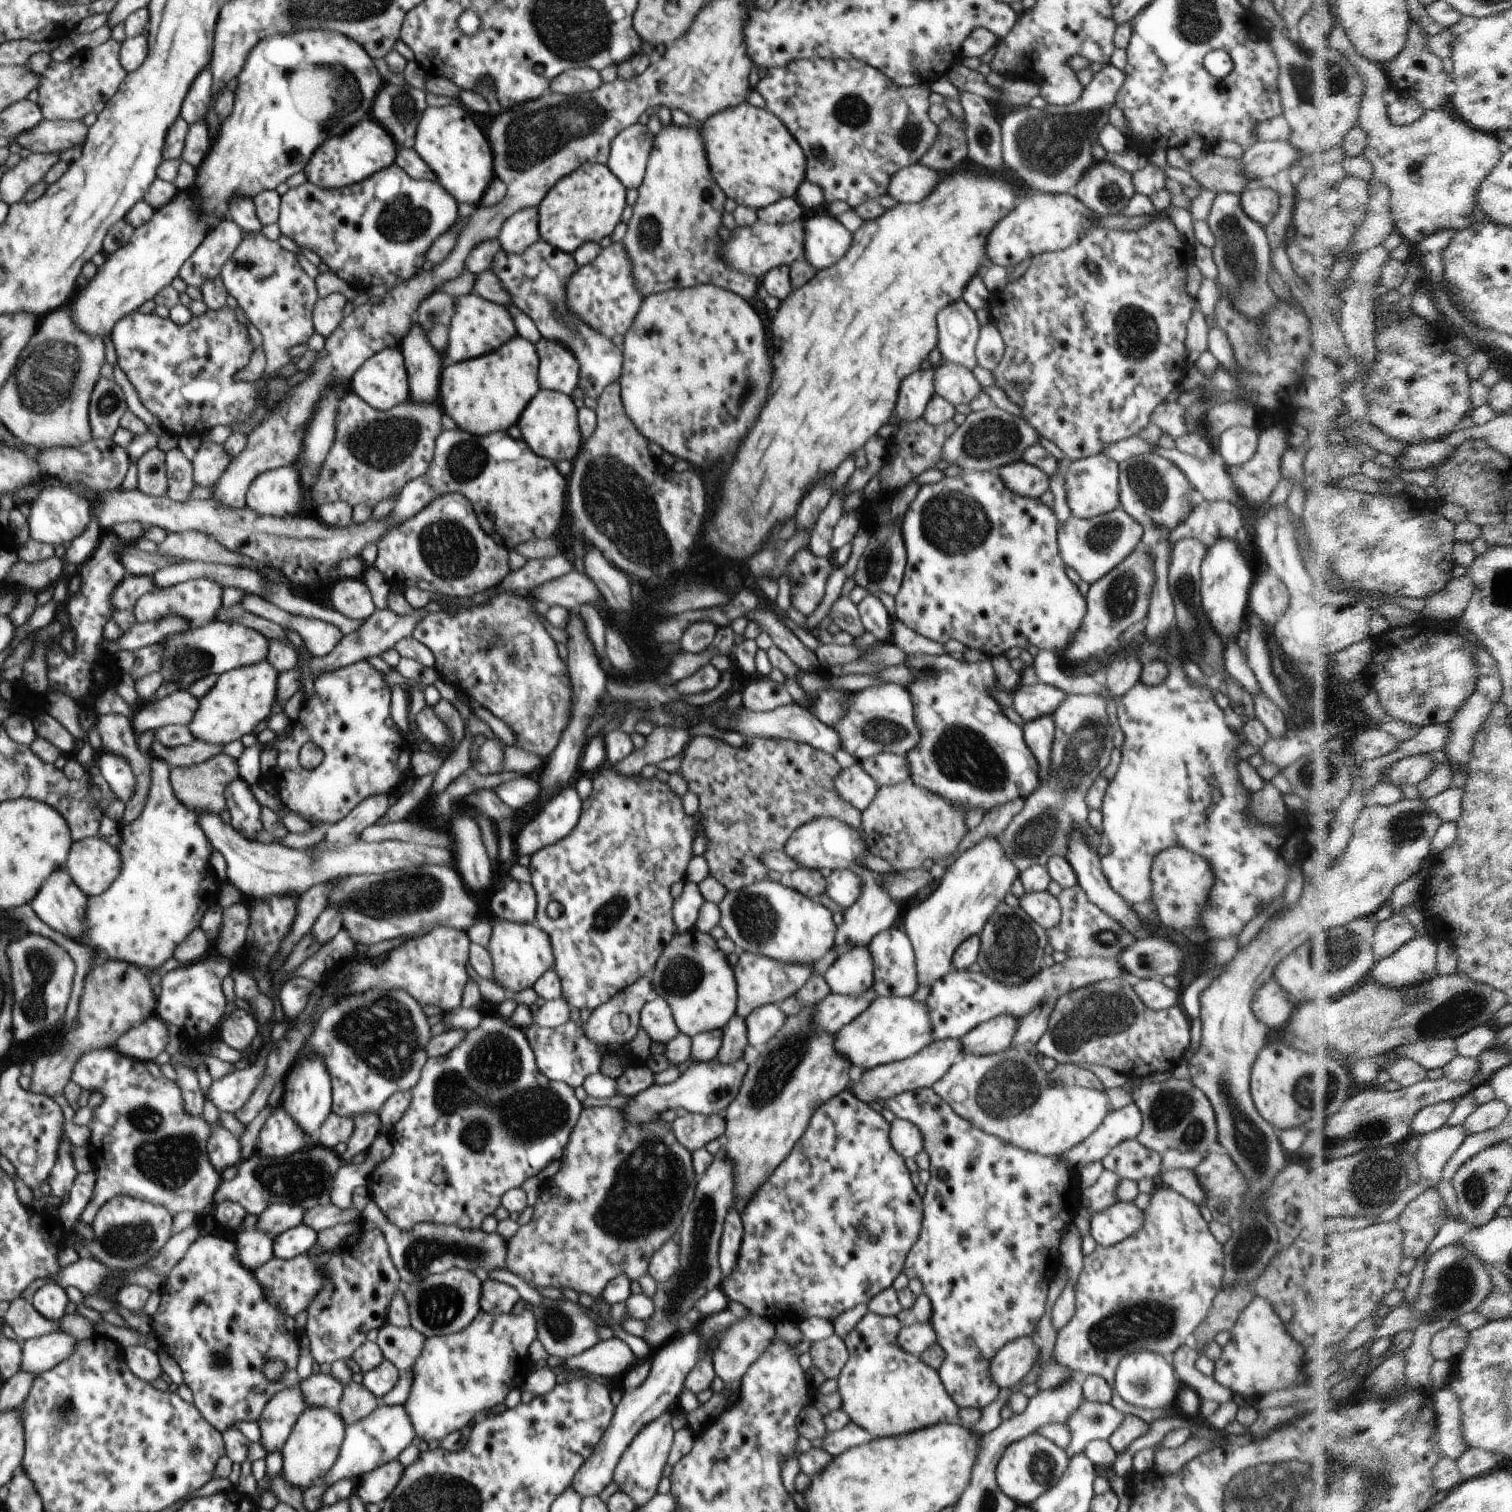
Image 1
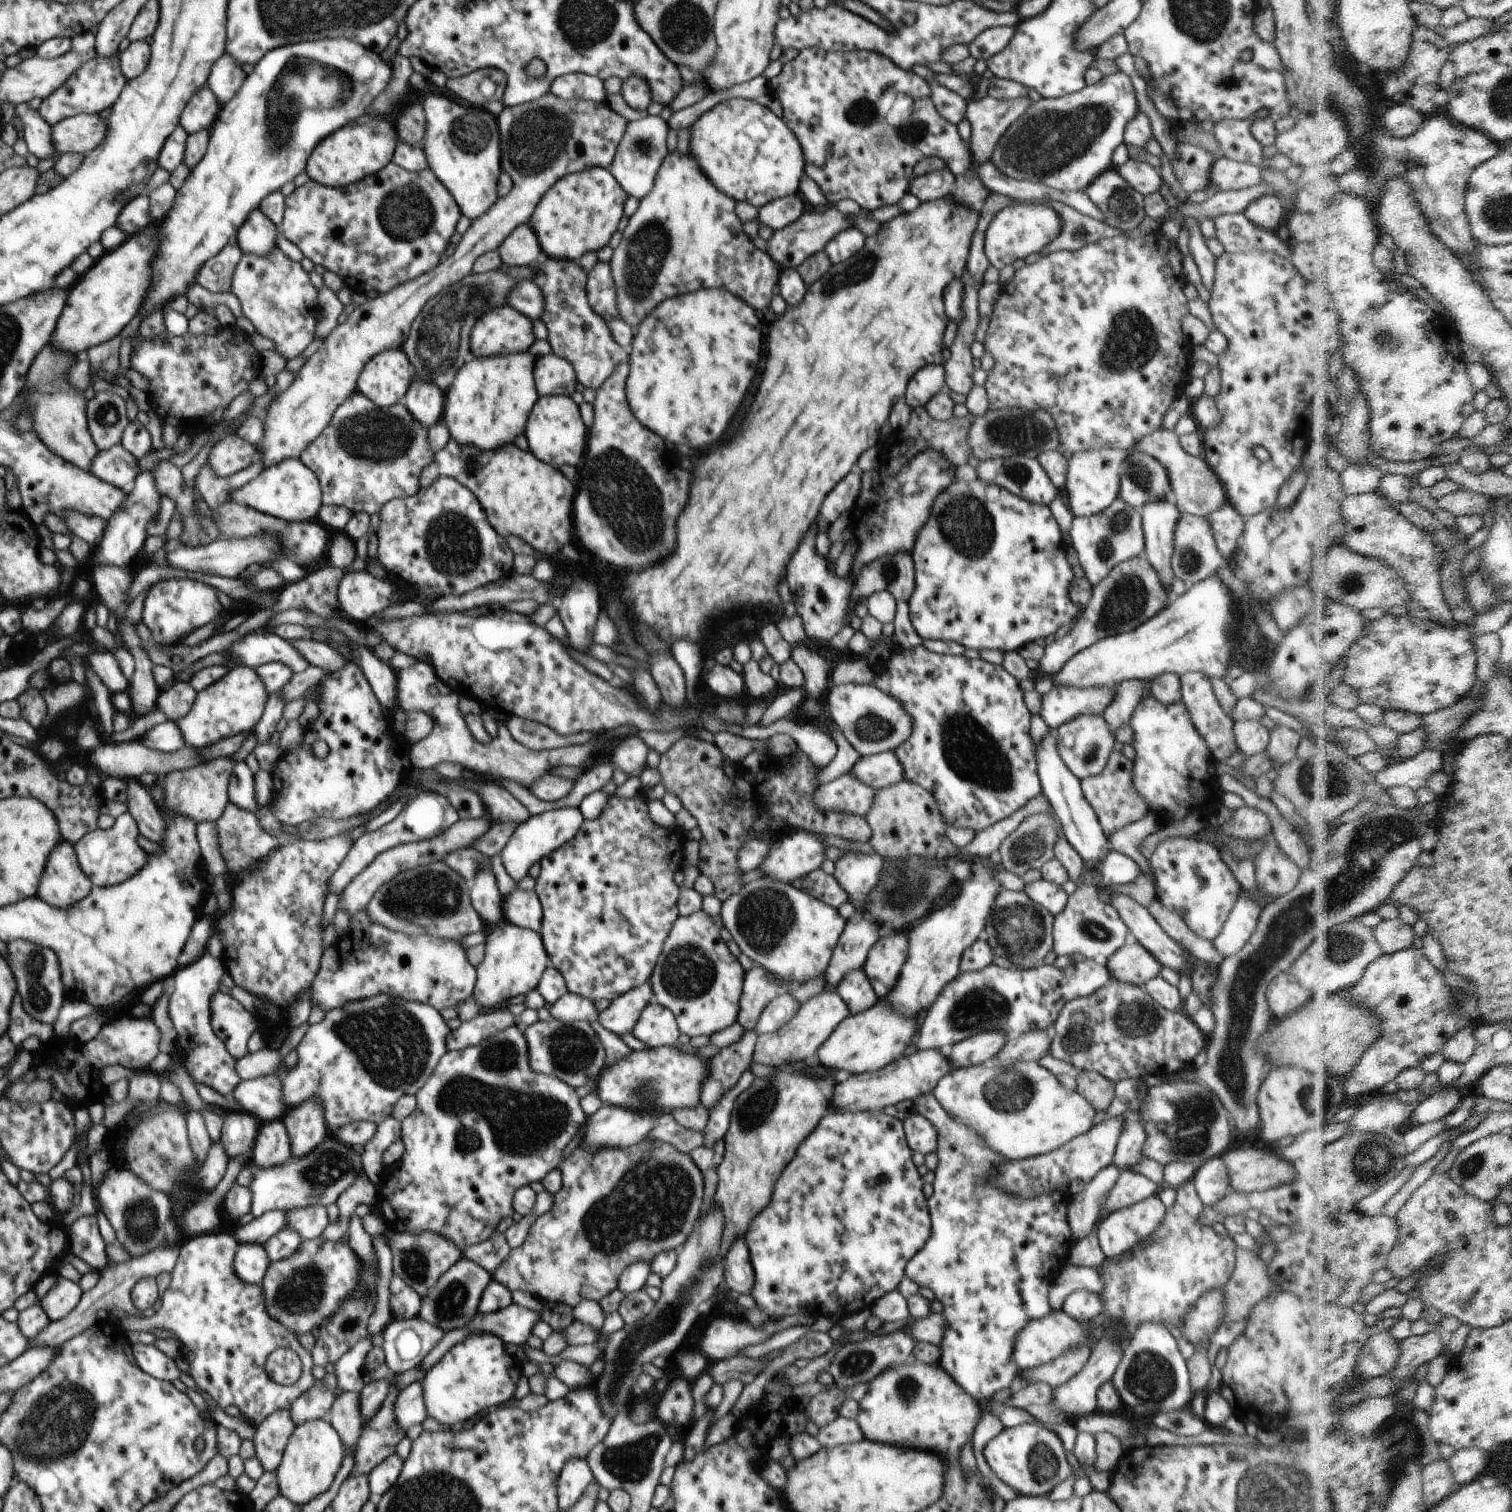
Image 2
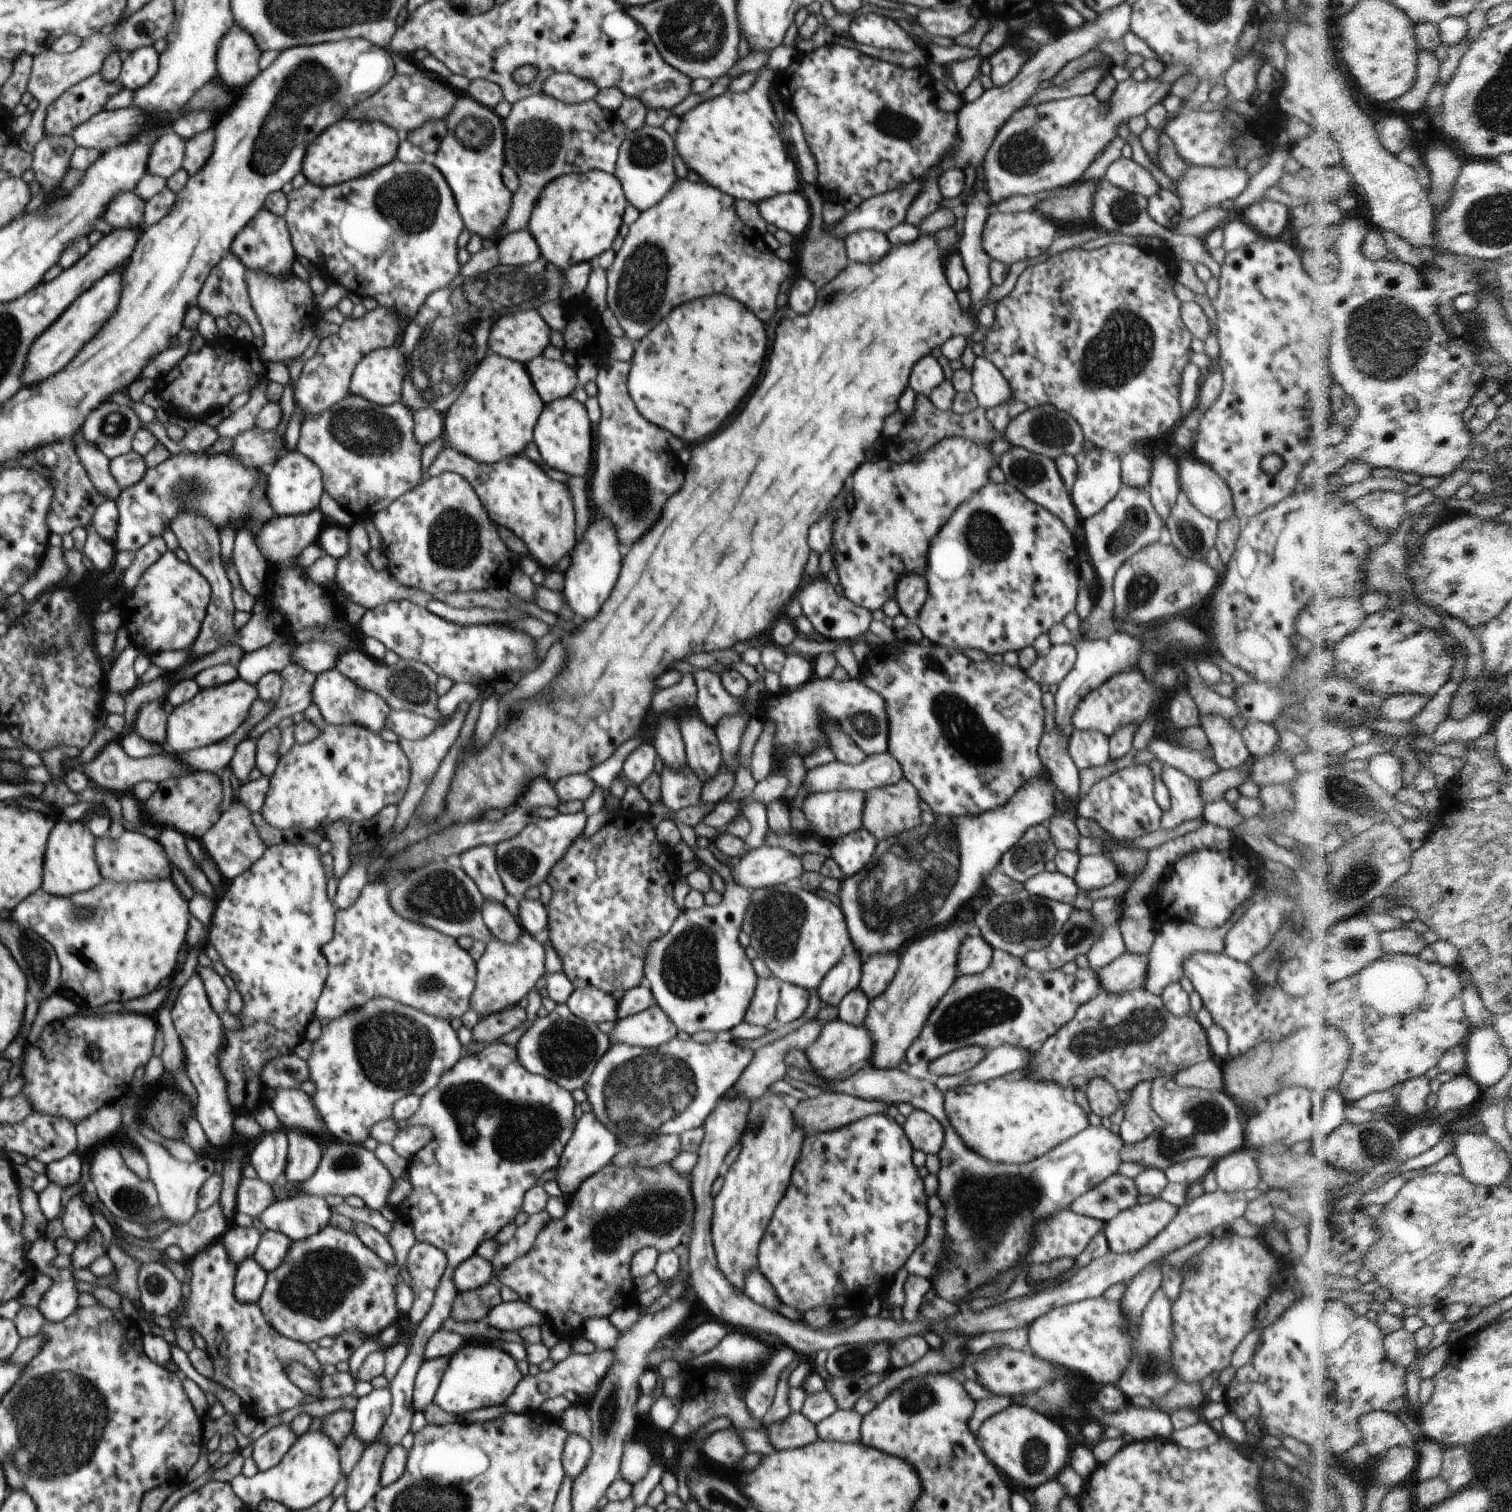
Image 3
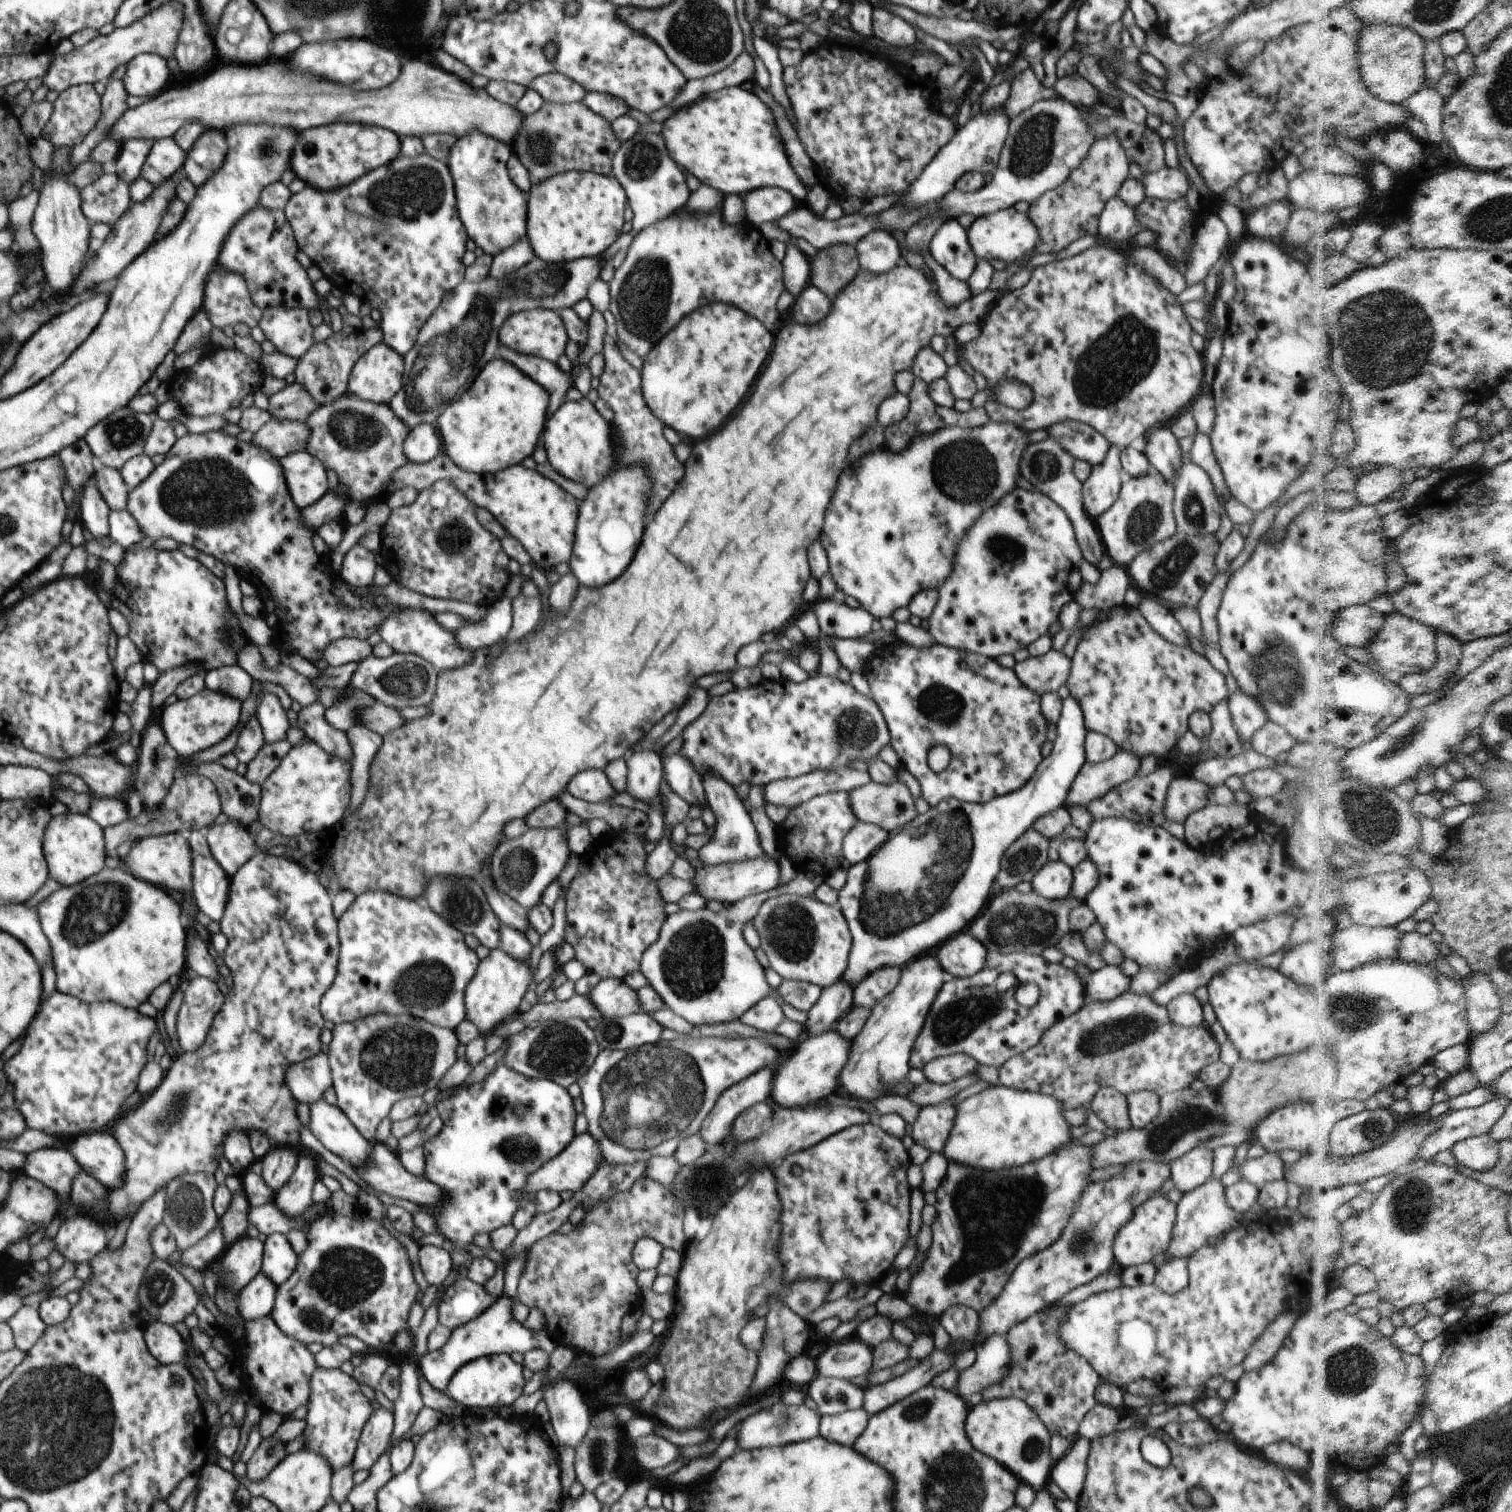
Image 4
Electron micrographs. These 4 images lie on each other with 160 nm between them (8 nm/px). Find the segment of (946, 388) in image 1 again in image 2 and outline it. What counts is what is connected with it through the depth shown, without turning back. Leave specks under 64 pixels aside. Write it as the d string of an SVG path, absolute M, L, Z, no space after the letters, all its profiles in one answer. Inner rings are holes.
M965 274L962 276L964 282L963 299L962 299L962 318L959 322L957 335L951 345L950 358L945 362L943 367L945 368L945 384L947 384L950 390L956 392L956 394L968 394L973 387L972 373L976 369L976 362L972 358L970 353L970 346L974 342L974 335L976 334L976 328L980 320L980 314L978 313L978 290L982 286L981 282L973 281L971 276Z

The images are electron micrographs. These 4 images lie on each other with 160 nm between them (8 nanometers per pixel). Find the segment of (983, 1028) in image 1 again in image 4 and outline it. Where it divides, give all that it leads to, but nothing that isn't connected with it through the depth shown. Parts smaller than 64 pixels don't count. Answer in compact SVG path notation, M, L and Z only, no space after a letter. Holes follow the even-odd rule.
M964 1053L938 1057L923 1068L926 1079L939 1085L945 1085L959 1078L972 1075L978 1066L977 1060Z

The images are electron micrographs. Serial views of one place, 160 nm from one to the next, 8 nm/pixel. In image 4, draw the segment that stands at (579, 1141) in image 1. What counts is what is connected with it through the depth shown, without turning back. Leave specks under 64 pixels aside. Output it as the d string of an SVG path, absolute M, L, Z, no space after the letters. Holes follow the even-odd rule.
M641 1176L626 1192L619 1192L615 1194L612 1199L603 1199L603 1202L599 1203L594 1209L590 1211L586 1210L585 1219L568 1234L562 1235L558 1232L553 1232L547 1237L537 1240L528 1250L527 1263L525 1271L519 1280L516 1300L529 1306L530 1309L538 1308L538 1310L542 1310L542 1314L544 1314L545 1318L544 1328L558 1344L570 1348L576 1355L588 1353L593 1358L604 1356L606 1352L610 1352L610 1350L614 1350L621 1345L621 1322L623 1316L635 1310L638 1306L643 1305L645 1302L646 1297L640 1293L637 1283L637 1276L640 1270L633 1261L633 1248L636 1241L639 1238L650 1237L656 1239L664 1249L671 1248L683 1254L689 1243L686 1239L686 1234L684 1234L684 1226L682 1225L682 1222L684 1222L684 1212L685 1208L683 1204L674 1196L674 1193L669 1187L665 1187L662 1183L653 1181L646 1176Z

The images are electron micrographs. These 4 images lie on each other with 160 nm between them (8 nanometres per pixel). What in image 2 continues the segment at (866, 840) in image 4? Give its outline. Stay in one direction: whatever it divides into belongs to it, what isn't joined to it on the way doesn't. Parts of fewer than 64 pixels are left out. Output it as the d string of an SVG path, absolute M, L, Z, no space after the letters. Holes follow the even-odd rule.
M844 851L835 862L833 875L849 896L864 900L876 885L884 881L880 877L884 866L883 858L884 856L878 853Z

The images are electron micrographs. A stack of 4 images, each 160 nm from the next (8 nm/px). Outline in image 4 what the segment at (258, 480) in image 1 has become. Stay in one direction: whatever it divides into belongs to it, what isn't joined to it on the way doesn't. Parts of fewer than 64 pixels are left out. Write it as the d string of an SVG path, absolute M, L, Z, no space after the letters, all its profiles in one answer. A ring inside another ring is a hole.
M306 449L280 459L285 481L295 505L305 509L329 491L325 466Z

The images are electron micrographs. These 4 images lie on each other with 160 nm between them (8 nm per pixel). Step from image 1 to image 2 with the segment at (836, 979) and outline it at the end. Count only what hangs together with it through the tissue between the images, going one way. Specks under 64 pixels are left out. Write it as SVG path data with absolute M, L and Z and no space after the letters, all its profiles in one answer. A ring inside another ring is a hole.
M863 969L850 971L835 988L835 991L849 1007L852 1015L870 1009L880 1000Z

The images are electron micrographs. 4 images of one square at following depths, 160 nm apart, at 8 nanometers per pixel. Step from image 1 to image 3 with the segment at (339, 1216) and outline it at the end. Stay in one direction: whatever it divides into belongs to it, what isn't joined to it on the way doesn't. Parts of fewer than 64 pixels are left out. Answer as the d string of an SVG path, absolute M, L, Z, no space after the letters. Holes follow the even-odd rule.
M300 1193L274 1201L259 1219L267 1229L281 1232L293 1242L322 1230L330 1216L332 1211L324 1197Z

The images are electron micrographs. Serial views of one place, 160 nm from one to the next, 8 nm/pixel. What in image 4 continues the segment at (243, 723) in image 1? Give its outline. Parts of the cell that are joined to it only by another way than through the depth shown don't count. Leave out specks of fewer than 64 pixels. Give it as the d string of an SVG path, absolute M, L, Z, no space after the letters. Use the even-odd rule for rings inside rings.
M208 688L201 690L192 698L178 699L162 709L158 723L172 748L176 750L180 758L184 759L222 742L238 726L240 716L242 716L240 713L242 705L237 698L218 691L211 691Z

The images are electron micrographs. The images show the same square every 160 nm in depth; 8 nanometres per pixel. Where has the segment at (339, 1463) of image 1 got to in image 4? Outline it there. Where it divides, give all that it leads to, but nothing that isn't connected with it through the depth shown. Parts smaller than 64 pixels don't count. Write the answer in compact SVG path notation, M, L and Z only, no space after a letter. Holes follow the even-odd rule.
M502 1294L474 1320L451 1329L448 1341L440 1350L433 1353L427 1352L418 1360L419 1370L423 1377L436 1390L444 1393L456 1371L474 1359L500 1353L508 1353L510 1355L512 1352L521 1352L524 1354L534 1349L543 1350L549 1355L554 1352L558 1343L552 1339L545 1328L534 1331L515 1320L512 1312L515 1302L516 1298L513 1300L507 1294Z

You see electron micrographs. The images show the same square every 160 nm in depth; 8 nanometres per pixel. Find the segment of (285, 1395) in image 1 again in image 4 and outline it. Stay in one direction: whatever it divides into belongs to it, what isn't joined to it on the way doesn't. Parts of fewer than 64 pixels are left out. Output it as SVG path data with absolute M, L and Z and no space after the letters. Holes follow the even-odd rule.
M274 1436L263 1438L247 1462L245 1477L249 1481L261 1481L287 1455L286 1444Z

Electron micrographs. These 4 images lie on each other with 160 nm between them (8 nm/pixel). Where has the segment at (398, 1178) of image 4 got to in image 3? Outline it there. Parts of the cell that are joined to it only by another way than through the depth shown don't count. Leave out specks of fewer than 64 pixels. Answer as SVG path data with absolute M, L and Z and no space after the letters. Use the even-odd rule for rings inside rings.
M338 1140L324 1144L320 1164L315 1173L306 1179L301 1185L291 1185L283 1180L276 1182L275 1201L284 1197L293 1197L304 1193L324 1197L326 1195L340 1195L344 1198L348 1195L360 1196L365 1206L370 1210L381 1210L388 1204L389 1196L395 1193L395 1178L387 1169L387 1166L376 1156L373 1151L367 1150L364 1145L347 1143Z

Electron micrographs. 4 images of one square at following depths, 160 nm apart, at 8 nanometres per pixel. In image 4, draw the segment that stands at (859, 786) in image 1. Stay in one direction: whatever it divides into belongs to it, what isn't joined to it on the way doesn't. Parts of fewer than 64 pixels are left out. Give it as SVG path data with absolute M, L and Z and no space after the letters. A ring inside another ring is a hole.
M844 791L827 792L802 803L800 806L790 808L784 823L784 841L780 841L782 854L788 855L798 873L813 872L826 878L830 872L845 864L842 847L844 837L858 822L852 810L849 794Z

